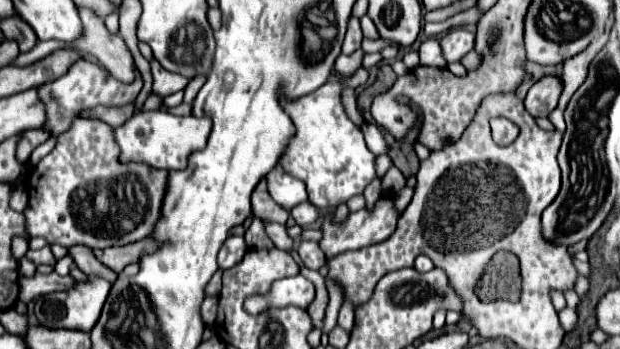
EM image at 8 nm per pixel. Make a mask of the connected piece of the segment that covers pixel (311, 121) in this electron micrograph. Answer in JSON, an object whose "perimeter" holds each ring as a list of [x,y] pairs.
{"perimeter":[[[331,77],[327,85],[305,97],[281,101],[295,125],[295,135],[289,139],[287,149],[279,157],[279,165],[307,185],[309,201],[321,209],[335,209],[339,203],[347,203],[347,199],[363,193],[377,177],[373,163],[375,155],[367,149],[361,129],[345,115],[341,89],[339,81]]]}

